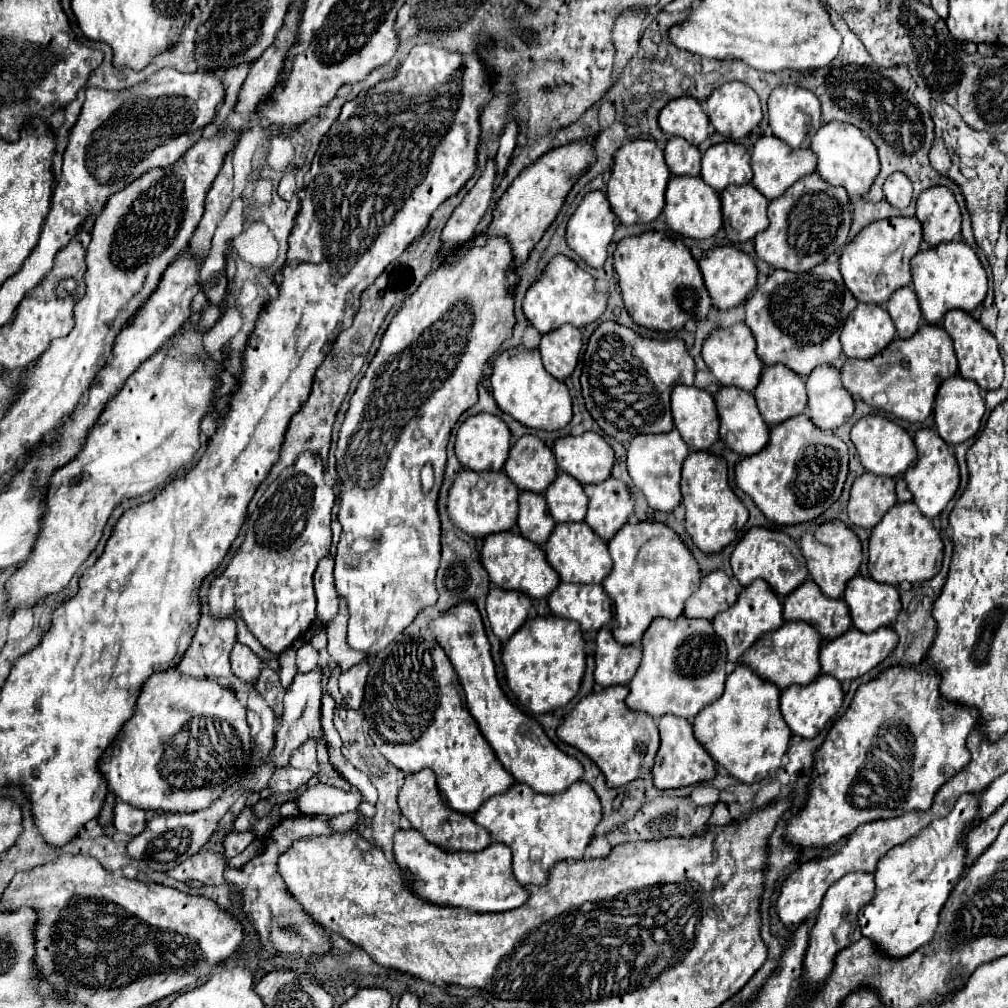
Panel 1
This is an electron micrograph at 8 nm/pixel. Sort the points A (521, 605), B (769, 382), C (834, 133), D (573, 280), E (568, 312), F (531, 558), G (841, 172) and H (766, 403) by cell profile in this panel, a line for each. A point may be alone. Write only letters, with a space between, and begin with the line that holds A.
A
B H
C G
D E
F

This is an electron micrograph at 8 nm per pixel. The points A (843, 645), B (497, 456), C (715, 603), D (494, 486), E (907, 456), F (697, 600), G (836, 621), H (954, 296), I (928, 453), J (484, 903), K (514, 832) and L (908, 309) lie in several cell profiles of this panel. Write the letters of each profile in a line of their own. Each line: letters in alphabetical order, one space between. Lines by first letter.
A
B
C F
D
E
G
H
I
J
K
L

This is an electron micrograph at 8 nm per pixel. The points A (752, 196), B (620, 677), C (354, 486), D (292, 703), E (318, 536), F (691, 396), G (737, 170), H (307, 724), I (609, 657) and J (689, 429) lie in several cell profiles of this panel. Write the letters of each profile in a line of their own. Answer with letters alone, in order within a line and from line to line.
A
B I
C
D H
E
F J
G

